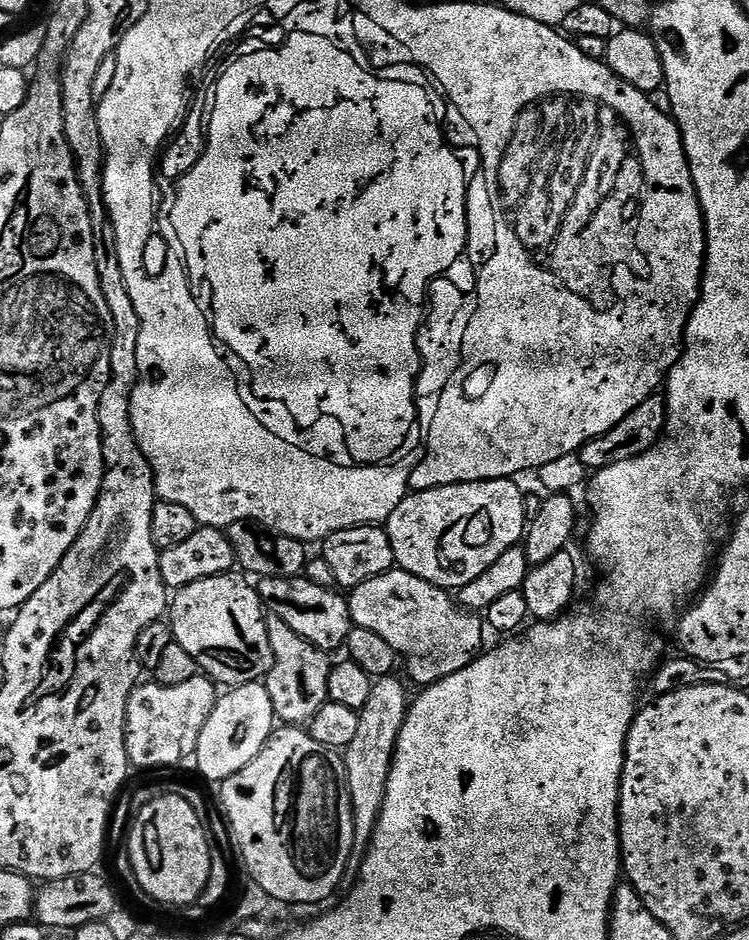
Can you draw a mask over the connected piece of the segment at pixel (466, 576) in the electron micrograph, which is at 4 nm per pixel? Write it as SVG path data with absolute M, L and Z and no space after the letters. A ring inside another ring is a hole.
M512 478L507 480L479 480L478 482L466 482L465 484L451 484L450 486L442 486L441 488L427 488L421 492L413 491L411 494L405 496L402 503L394 510L394 514L390 514L390 518L386 521L386 531L390 538L390 546L394 550L396 564L403 571L414 574L431 584L437 584L440 588L459 590L470 582L474 582L474 578L478 578L478 574L490 570L490 566L494 566L494 562L498 562L498 558L502 558L502 554L506 554L506 550L517 547L524 539L526 531L524 496L520 493L520 488L516 483L517 481Z

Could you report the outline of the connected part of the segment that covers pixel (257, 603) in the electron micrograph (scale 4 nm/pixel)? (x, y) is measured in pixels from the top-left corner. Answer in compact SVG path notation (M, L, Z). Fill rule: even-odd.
M225 574L190 582L170 600L172 639L194 658L197 669L220 686L263 681L274 662L270 650L268 616L260 593L243 580L243 575Z

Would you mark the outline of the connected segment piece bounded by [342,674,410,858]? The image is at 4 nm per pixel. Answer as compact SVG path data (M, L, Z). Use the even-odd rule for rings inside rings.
M396 674L373 679L370 699L367 700L366 706L358 709L360 713L358 731L350 746L342 752L354 814L352 851L360 858L368 852L368 844L372 840L376 823L382 814L382 802L386 798L386 782L390 778L390 766L394 762L398 736L402 734L402 722L406 722L410 695L408 696L409 685L405 684L396 677Z

